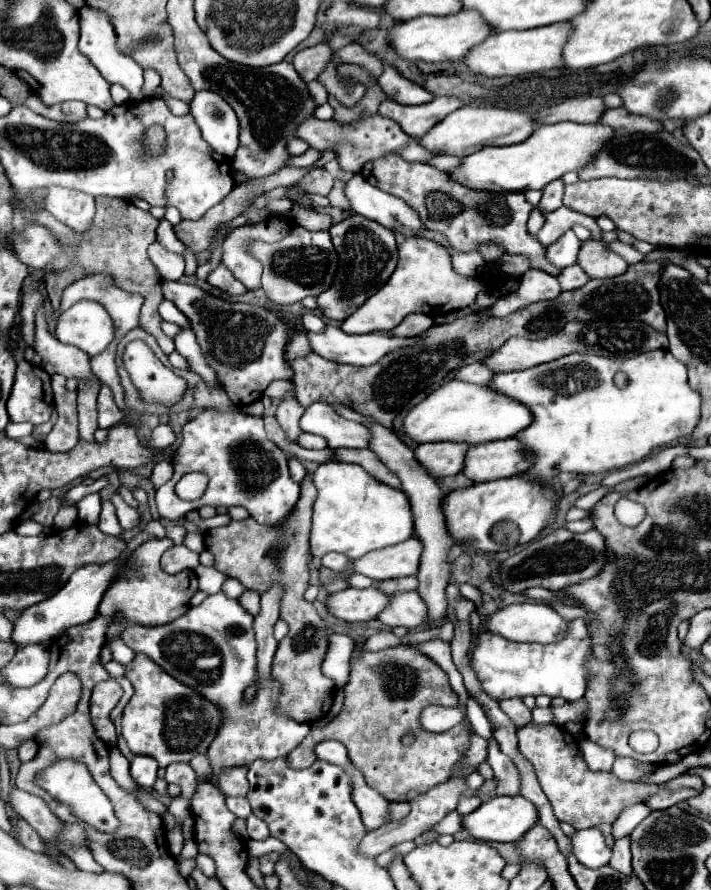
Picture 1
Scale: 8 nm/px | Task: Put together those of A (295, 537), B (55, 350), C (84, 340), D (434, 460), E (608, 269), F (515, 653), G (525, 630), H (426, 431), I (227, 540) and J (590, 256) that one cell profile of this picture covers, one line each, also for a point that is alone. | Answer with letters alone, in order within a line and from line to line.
A I
B
C
D
E J
F
G
H

